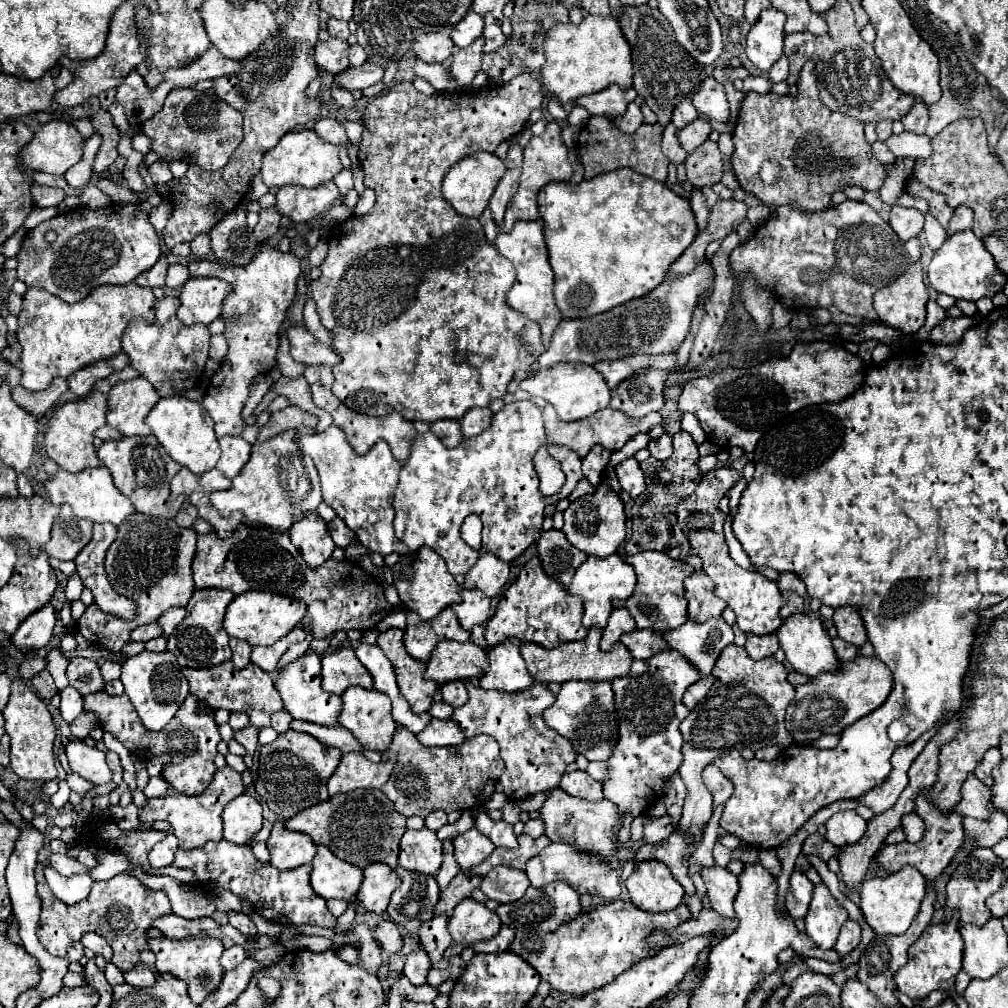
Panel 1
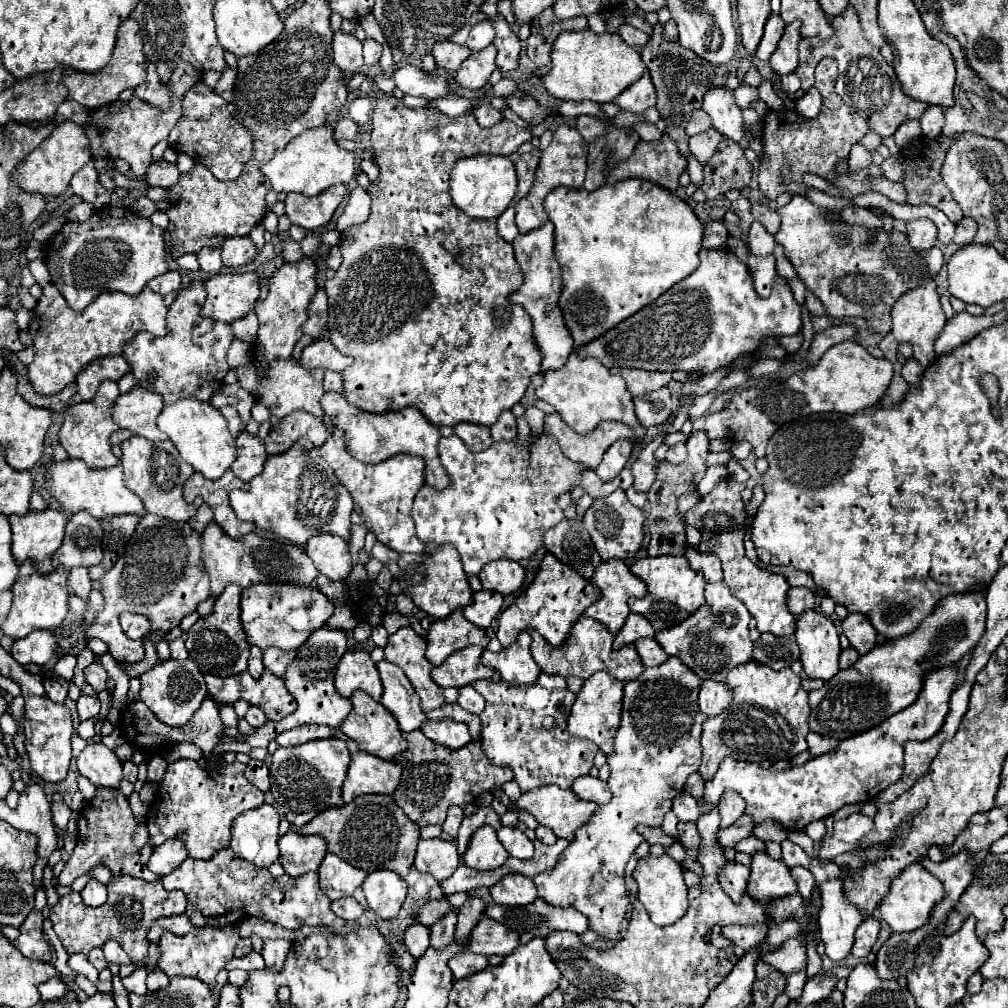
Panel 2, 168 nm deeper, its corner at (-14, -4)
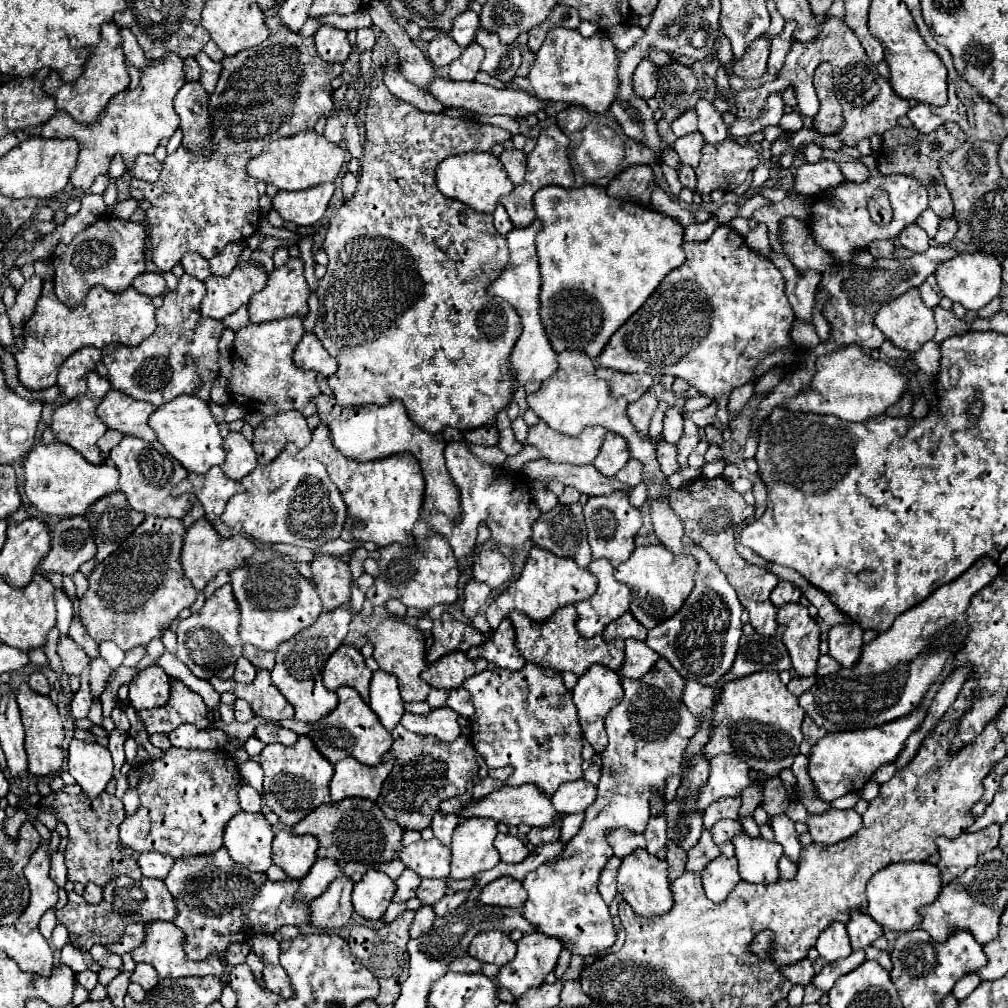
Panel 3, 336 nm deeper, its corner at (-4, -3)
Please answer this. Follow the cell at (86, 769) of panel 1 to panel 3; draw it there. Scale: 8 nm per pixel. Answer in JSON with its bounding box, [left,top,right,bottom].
[68,740,112,798]

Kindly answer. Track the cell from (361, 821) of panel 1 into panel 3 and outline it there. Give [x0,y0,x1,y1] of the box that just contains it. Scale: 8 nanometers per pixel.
[292,798,402,866]

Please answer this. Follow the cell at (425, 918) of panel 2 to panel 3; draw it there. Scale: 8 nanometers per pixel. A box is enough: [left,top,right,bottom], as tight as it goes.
[348,910,414,1006]

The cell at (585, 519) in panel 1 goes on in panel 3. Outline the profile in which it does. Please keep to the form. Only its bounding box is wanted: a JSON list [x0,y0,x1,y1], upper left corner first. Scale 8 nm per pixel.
[584,492,642,564]

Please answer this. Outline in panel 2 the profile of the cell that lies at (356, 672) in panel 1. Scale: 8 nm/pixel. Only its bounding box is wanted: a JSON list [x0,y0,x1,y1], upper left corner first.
[336,649,382,701]

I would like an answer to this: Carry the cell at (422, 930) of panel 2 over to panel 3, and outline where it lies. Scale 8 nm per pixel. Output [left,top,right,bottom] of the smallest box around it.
[410,906,436,938]

